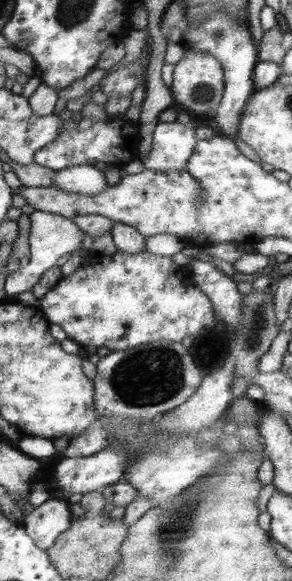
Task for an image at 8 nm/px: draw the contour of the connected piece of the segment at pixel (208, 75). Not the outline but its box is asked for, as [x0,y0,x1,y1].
[169,49,225,116]

